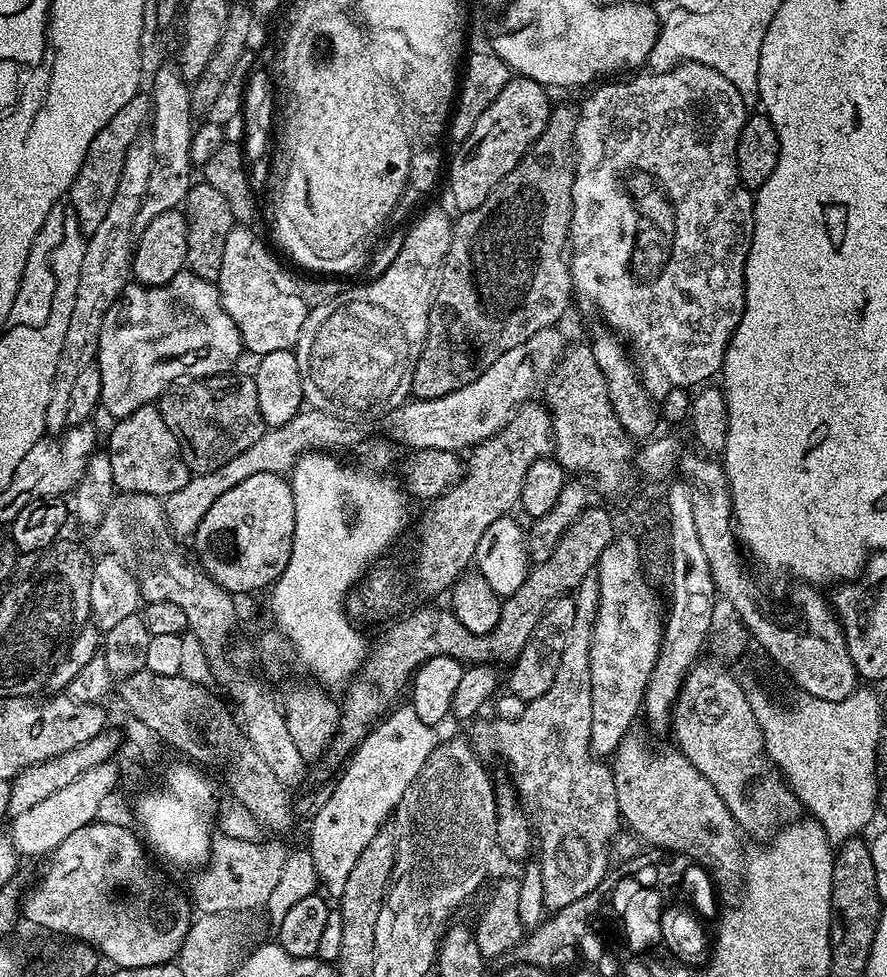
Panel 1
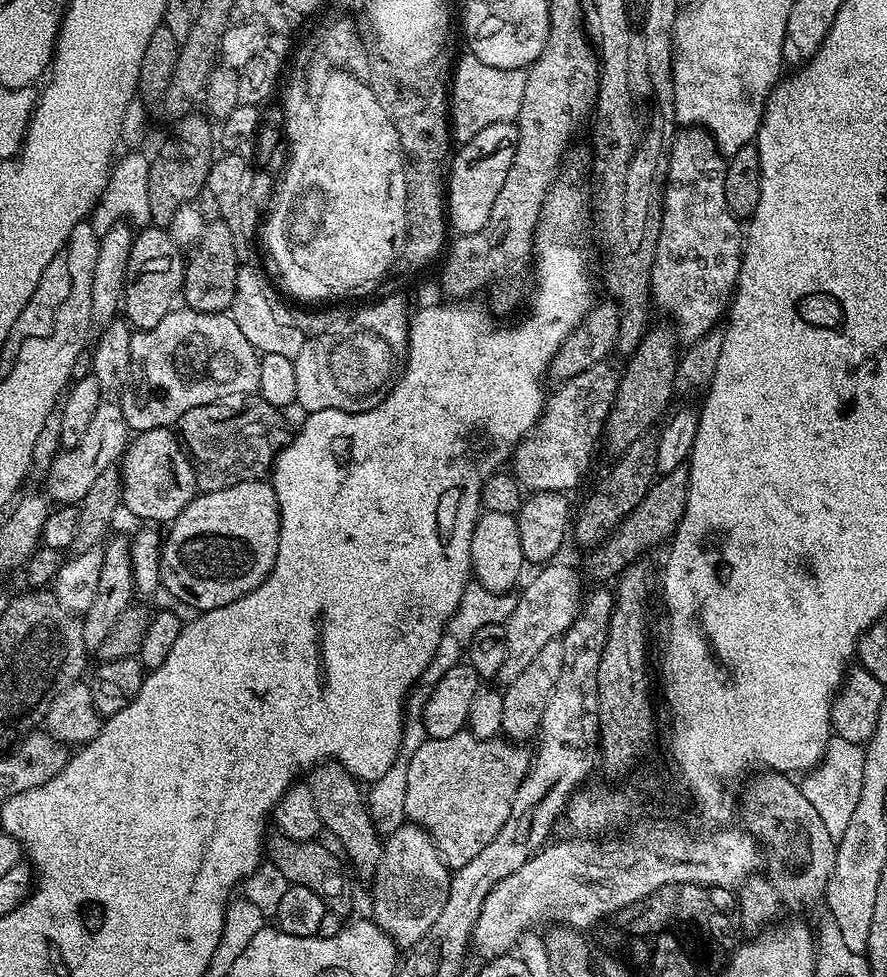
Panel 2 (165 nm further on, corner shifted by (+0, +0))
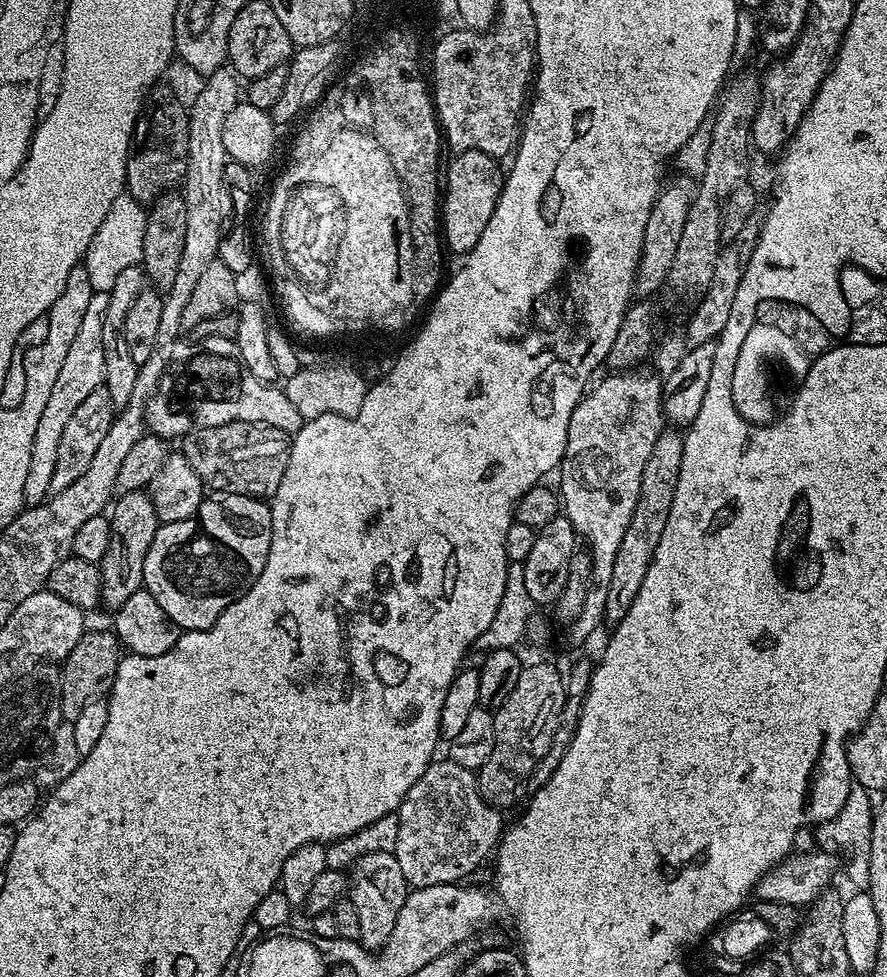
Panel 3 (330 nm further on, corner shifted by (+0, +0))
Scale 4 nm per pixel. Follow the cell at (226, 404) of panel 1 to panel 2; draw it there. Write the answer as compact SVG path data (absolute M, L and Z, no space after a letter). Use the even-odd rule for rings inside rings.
M256 398L239 412L232 406L224 406L219 412L216 404L203 404L194 406L194 410L186 410L182 414L178 425L180 443L183 444L188 459L192 462L192 469L196 475L196 486L200 492L213 492L214 490L226 490L226 486L238 486L238 482L247 480L262 480L271 473L272 465L280 454L281 448L288 443L290 431L284 425L281 409L270 406L265 400Z

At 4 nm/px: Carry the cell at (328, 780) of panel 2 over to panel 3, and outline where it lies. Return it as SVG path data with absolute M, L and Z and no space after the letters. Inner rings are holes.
M391 851L368 852L365 856L355 857L350 868L350 899L354 902L354 910L358 910L359 943L369 950L384 947L390 934L394 934L394 922L398 922L398 914L409 891L409 884L398 866L398 859Z

